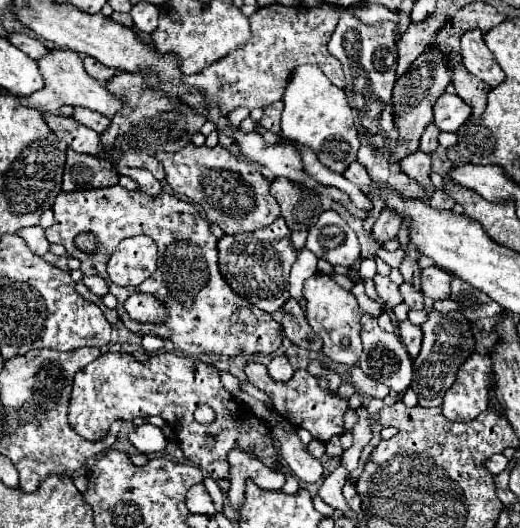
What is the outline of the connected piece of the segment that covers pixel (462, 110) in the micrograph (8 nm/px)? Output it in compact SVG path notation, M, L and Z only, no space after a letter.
M440 95L434 105L434 125L440 131L456 131L472 115L468 103L458 95Z

